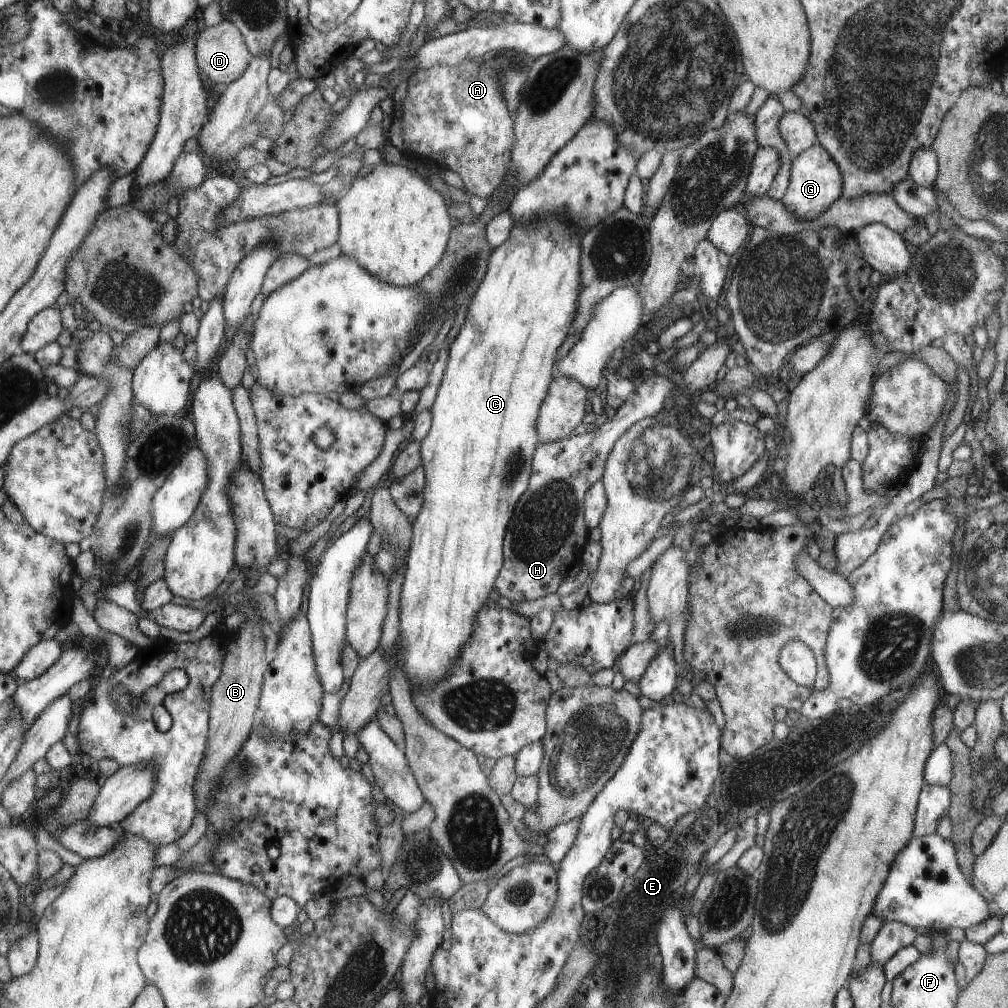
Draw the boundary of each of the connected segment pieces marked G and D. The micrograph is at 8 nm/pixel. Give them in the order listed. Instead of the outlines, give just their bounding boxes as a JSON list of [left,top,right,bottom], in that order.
[[779,142,843,220],[196,18,252,87]]

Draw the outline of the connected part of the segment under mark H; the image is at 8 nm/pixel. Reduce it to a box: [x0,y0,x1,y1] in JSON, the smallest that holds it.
[494,373,675,602]

